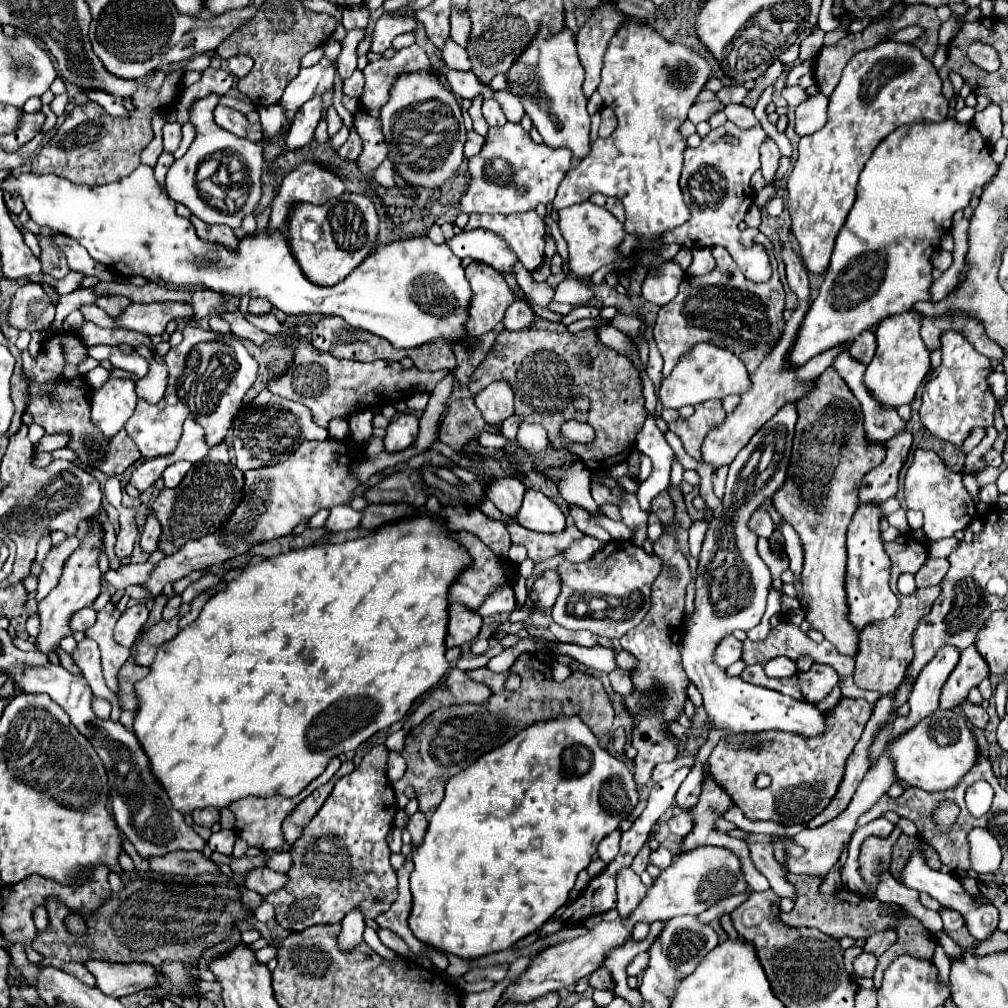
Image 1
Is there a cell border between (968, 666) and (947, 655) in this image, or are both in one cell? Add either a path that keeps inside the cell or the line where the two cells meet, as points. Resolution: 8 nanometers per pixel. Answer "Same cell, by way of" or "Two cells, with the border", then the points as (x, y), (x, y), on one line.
Two cells, with the border (939, 709), (942, 688), (950, 674), (954, 671), (954, 668), (958, 665), (961, 651)

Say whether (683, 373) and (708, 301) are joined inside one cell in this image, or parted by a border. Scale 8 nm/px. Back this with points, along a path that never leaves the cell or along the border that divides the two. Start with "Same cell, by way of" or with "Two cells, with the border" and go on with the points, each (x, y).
Two cells, with the border (664, 380), (670, 375), (674, 366), (678, 364), (678, 360), (684, 354), (687, 354), (691, 347), (697, 343), (709, 342), (721, 348)

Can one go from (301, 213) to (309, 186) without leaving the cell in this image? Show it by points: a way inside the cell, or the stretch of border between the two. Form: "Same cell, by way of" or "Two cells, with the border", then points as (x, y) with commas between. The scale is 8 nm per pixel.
Two cells, with the border (286, 235), (289, 228), (289, 213), (296, 204), (310, 203), (322, 205), (347, 191)

